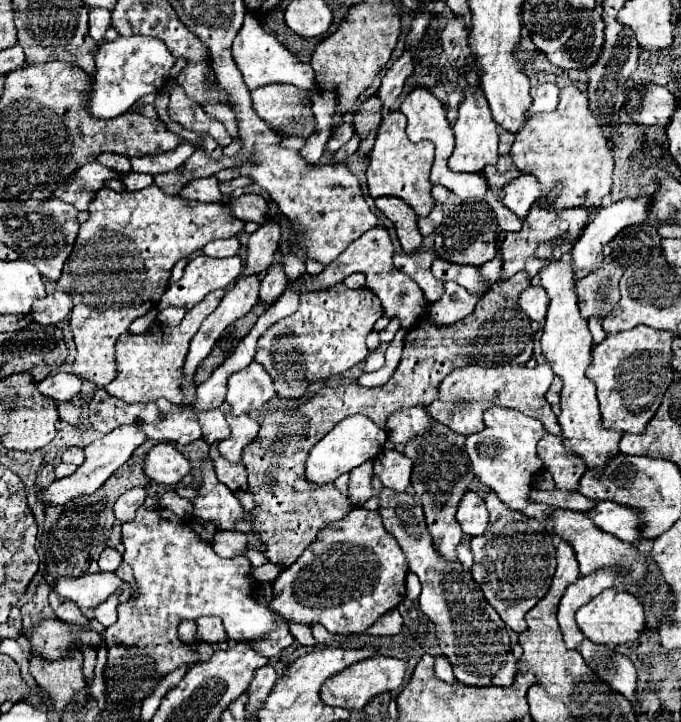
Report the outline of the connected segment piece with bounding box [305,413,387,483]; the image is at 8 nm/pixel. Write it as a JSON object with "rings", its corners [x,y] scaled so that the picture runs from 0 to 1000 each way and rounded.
{"rings":[[[512,575],[501,580],[489,597],[483,597],[457,625],[451,633],[451,661],[460,669],[483,669],[492,666],[501,655],[518,652],[530,641],[551,633],[568,611],[568,597],[554,591],[542,578],[536,575]]]}

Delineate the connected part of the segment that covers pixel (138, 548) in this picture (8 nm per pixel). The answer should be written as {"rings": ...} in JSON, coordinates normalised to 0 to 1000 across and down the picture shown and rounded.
{"rings":[[[204,702],[201,711],[198,711],[198,716],[195,716],[192,722],[181,724],[181,755],[184,755],[181,777],[189,780],[192,788],[195,788],[195,802],[198,802],[201,819],[198,819],[195,827],[189,827],[189,832],[175,835],[175,841],[172,841],[175,857],[172,857],[172,863],[169,863],[166,868],[157,868],[157,880],[154,880],[154,885],[157,885],[157,893],[160,893],[160,896],[157,896],[160,907],[157,907],[157,921],[154,921],[154,929],[151,929],[151,935],[154,935],[154,952],[157,952],[157,954],[154,954],[154,968],[163,965],[166,971],[172,971],[172,963],[192,963],[192,974],[207,974],[213,965],[219,965],[219,963],[225,960],[225,954],[233,949],[233,943],[236,943],[245,932],[263,927],[266,921],[280,924],[280,921],[289,921],[289,918],[295,918],[295,916],[310,913],[310,907],[313,907],[313,896],[310,896],[307,891],[301,891],[301,888],[289,888],[286,893],[275,893],[275,891],[269,891],[269,888],[260,882],[260,866],[263,866],[269,857],[289,857],[289,855],[298,855],[298,852],[319,852],[319,855],[325,855],[325,860],[327,861],[330,875],[335,877],[335,882],[336,877],[348,877],[348,888],[360,888],[360,891],[372,893],[372,899],[386,909],[405,909],[413,904],[413,899],[424,896],[424,893],[433,888],[430,880],[424,877],[421,863],[419,863],[407,849],[401,849],[392,838],[377,835],[377,830],[372,827],[372,816],[377,813],[377,805],[369,802],[369,788],[372,788],[369,777],[366,777],[363,771],[325,774],[325,771],[313,763],[310,752],[304,752],[301,747],[295,747],[295,741],[283,733],[283,724],[280,724],[280,722],[263,719],[263,716],[260,716],[254,708],[248,708],[248,705],[213,705],[213,702]]]}

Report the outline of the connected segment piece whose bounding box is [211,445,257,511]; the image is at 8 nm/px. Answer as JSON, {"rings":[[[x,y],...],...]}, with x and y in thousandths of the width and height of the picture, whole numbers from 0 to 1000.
{"rings":[[[310,616],[310,633],[313,633],[313,641],[316,641],[316,655],[322,661],[325,669],[330,669],[342,686],[348,686],[351,697],[357,705],[363,708],[372,708],[377,702],[372,686],[366,683],[364,677],[364,657],[360,652],[360,647],[351,641],[351,644],[342,644],[342,641],[333,641],[322,627],[319,627],[319,616]]]}

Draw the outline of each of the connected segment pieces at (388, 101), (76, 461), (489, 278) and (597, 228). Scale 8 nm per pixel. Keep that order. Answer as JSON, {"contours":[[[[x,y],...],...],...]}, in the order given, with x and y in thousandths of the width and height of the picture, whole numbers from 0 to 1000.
{"contours":[[[[595,73],[589,76],[571,96],[568,101],[562,104],[562,115],[559,115],[559,123],[554,126],[554,137],[559,140],[562,151],[571,151],[589,132],[589,123],[592,123],[592,115],[595,109],[606,101],[606,79],[604,73]]],[[[101,619],[93,633],[90,633],[95,641],[107,641],[107,644],[119,644],[125,639],[125,625],[119,619]]],[[[730,339],[730,353],[727,353],[727,359],[703,367],[703,370],[700,370],[700,378],[706,381],[709,389],[715,389],[718,395],[724,395],[724,392],[736,384],[736,375],[739,375],[739,353],[736,353],[733,339]]],[[[953,273],[938,276],[912,276],[891,289],[880,289],[877,298],[868,301],[856,325],[844,337],[836,367],[847,373],[868,373],[877,356],[885,350],[885,342],[921,312],[944,309],[950,295]]]]}

